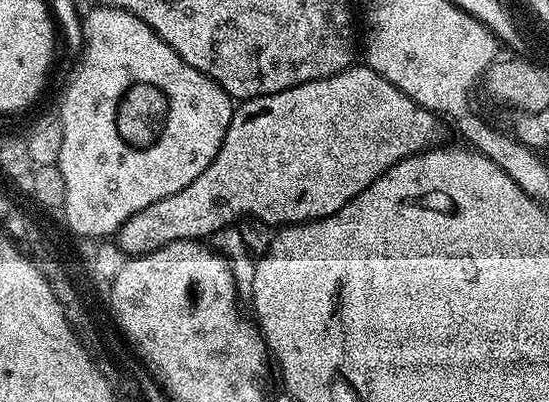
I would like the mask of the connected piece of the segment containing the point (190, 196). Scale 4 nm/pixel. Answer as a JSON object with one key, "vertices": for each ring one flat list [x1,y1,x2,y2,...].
{"vertices":[[353,64,348,69,325,78,310,80,306,84,298,84,294,88,286,88,282,92,241,101,232,111,230,128,226,128,222,148,218,148,218,156,214,156,214,160,208,165,206,172,202,172,202,176,198,176,198,180,186,184,186,188,182,188,182,192,174,192,174,196,166,196,162,200,150,204,150,208,142,208,142,212,134,212,134,216,130,216,120,225,114,235,114,242,119,246,123,255,135,256,149,254,178,240,208,240,219,229,239,223,241,219,248,217,256,217,273,228,284,228,289,224,313,222,319,218,336,214,346,203,354,200,354,196,358,196,358,192,370,188,370,184,374,184,374,180,378,180,378,176,382,176,382,172,386,172,394,164,398,164,414,154,429,149,433,144,439,143,436,142,440,138,439,121,441,119,435,113,417,106,410,96,404,95,398,87,384,79,367,64,361,64,361,66]]}

